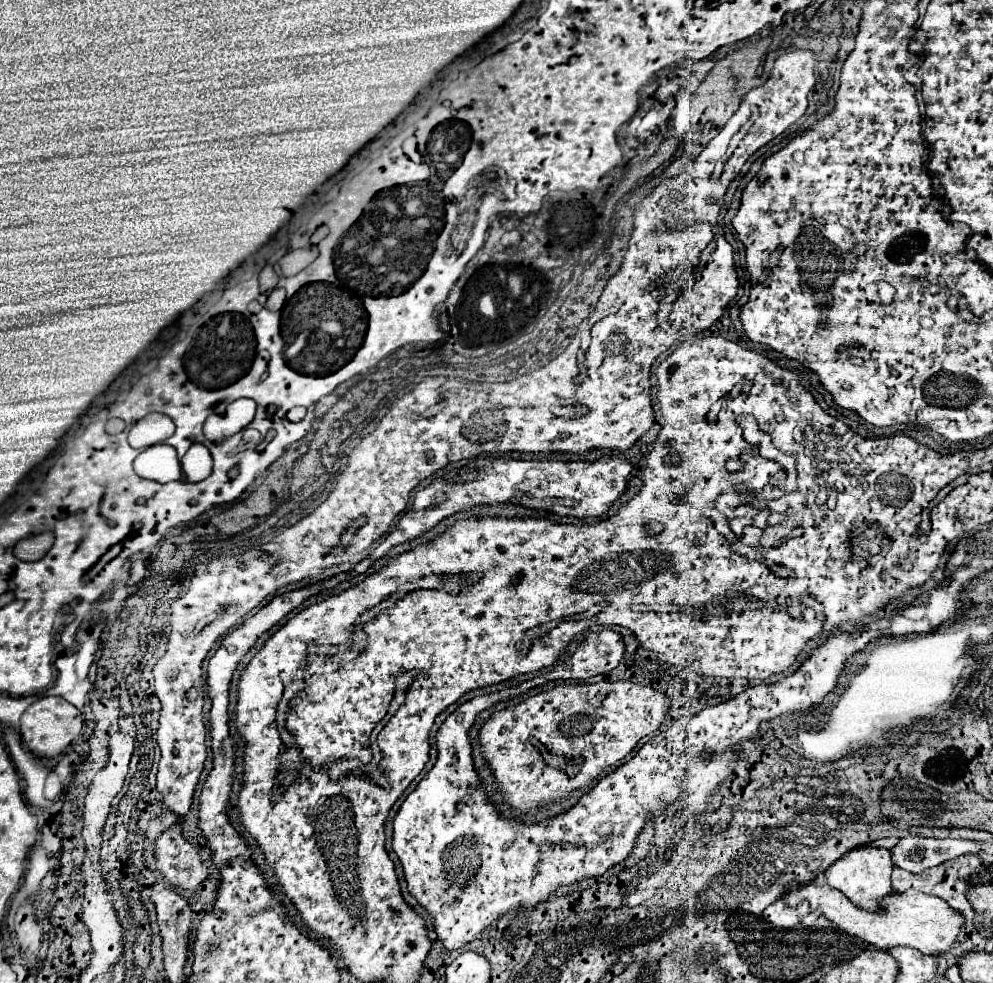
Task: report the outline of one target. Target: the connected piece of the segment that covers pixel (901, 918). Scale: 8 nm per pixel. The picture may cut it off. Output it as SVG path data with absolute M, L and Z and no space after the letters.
M818 881L804 883L804 885L790 883L788 891L784 895L784 901L790 905L796 905L804 899L810 901L812 911L816 911L816 907L818 907L822 911L822 915L826 915L842 931L856 935L862 941L866 941L878 949L890 949L890 947L902 945L902 947L914 947L914 949L922 951L924 955L948 953L950 947L956 943L960 929L964 927L964 915L960 911L952 909L940 897L924 895L914 889L908 889L906 893L896 893L896 895L890 895L888 899L884 899L886 909L882 913L868 913L868 911L854 907L854 903L850 903L842 893L834 891L826 883L818 883Z

